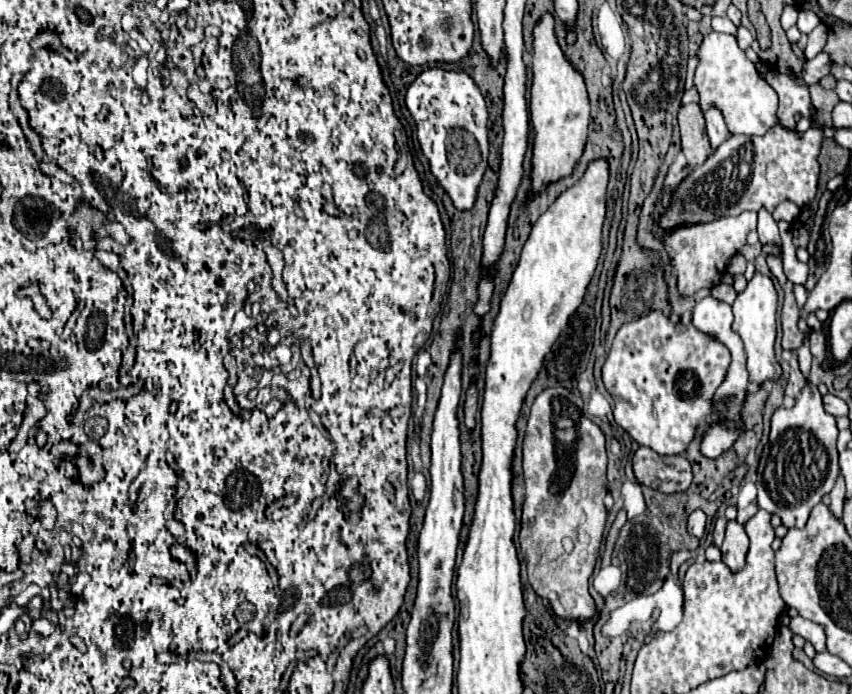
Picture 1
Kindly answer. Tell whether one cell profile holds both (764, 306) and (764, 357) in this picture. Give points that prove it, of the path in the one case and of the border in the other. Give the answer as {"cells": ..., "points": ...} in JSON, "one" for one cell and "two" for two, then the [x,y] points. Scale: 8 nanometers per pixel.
{"cells":"one","points":[[758,343]]}

